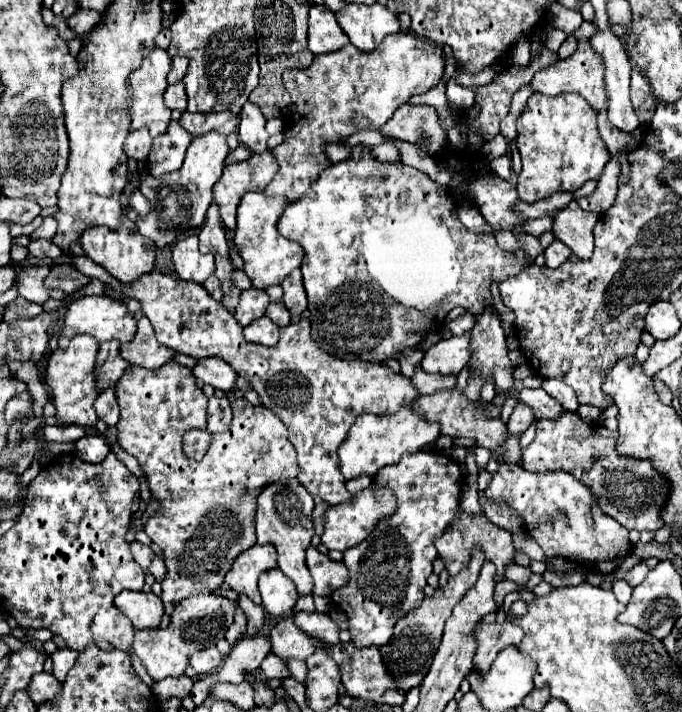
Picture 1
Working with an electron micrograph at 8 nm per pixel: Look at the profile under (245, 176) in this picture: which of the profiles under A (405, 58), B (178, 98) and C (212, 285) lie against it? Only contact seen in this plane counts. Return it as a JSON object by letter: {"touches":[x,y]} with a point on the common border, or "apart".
{"A":{"touches":[270,182]},"B":"apart","C":"apart"}

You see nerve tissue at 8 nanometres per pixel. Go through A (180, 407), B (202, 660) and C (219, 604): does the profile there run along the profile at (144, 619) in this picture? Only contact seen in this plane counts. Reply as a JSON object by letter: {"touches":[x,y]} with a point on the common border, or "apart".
{"A":{"touches":[162,604]},"B":"apart","C":{"touches":[147,628]}}

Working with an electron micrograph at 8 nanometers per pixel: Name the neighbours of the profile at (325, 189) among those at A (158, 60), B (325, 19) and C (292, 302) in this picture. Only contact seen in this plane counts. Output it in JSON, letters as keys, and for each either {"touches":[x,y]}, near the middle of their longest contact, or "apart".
{"A":"apart","B":"apart","C":{"touches":[304,288]}}

